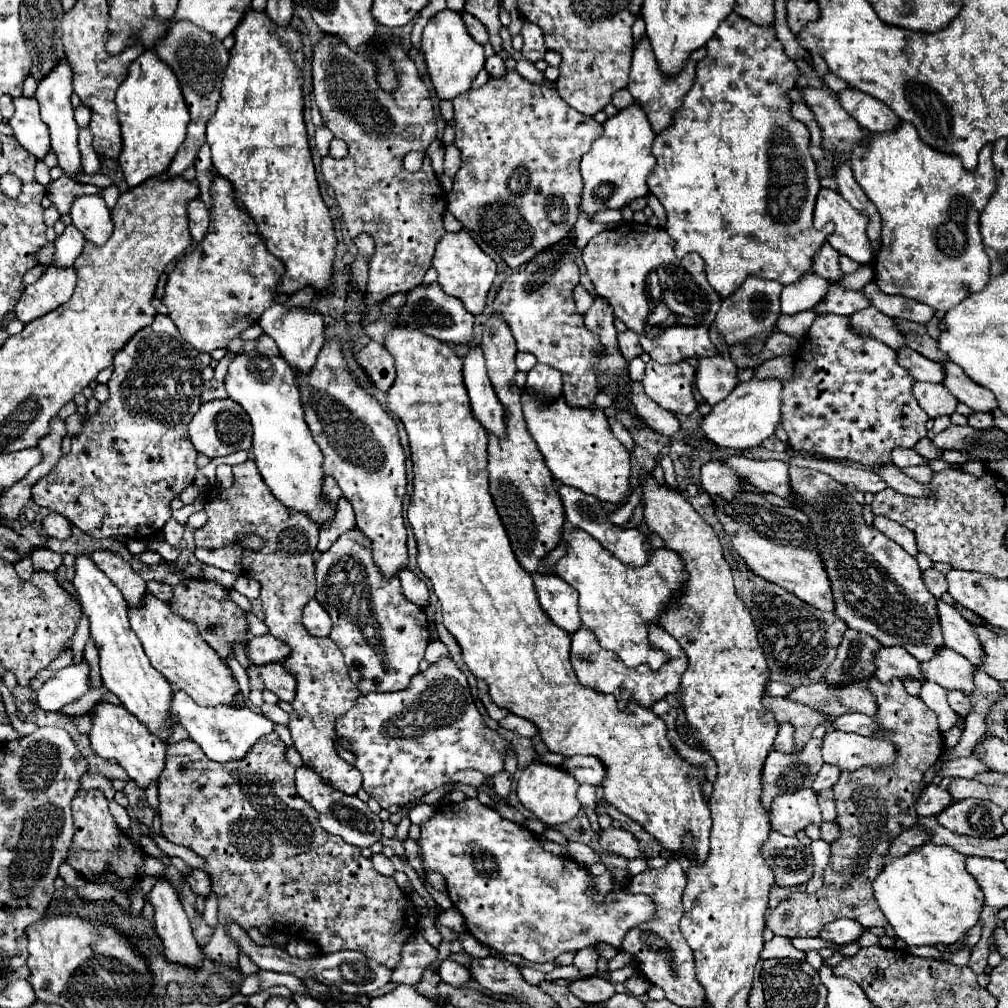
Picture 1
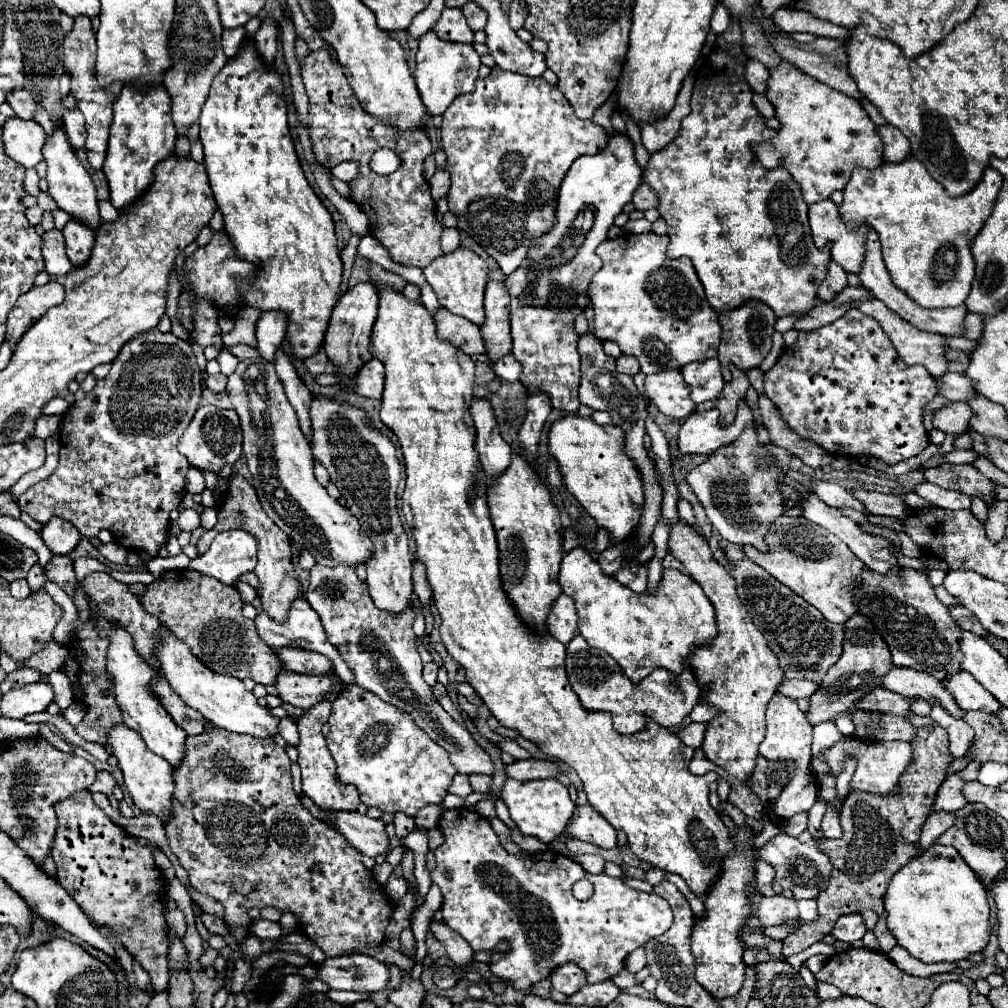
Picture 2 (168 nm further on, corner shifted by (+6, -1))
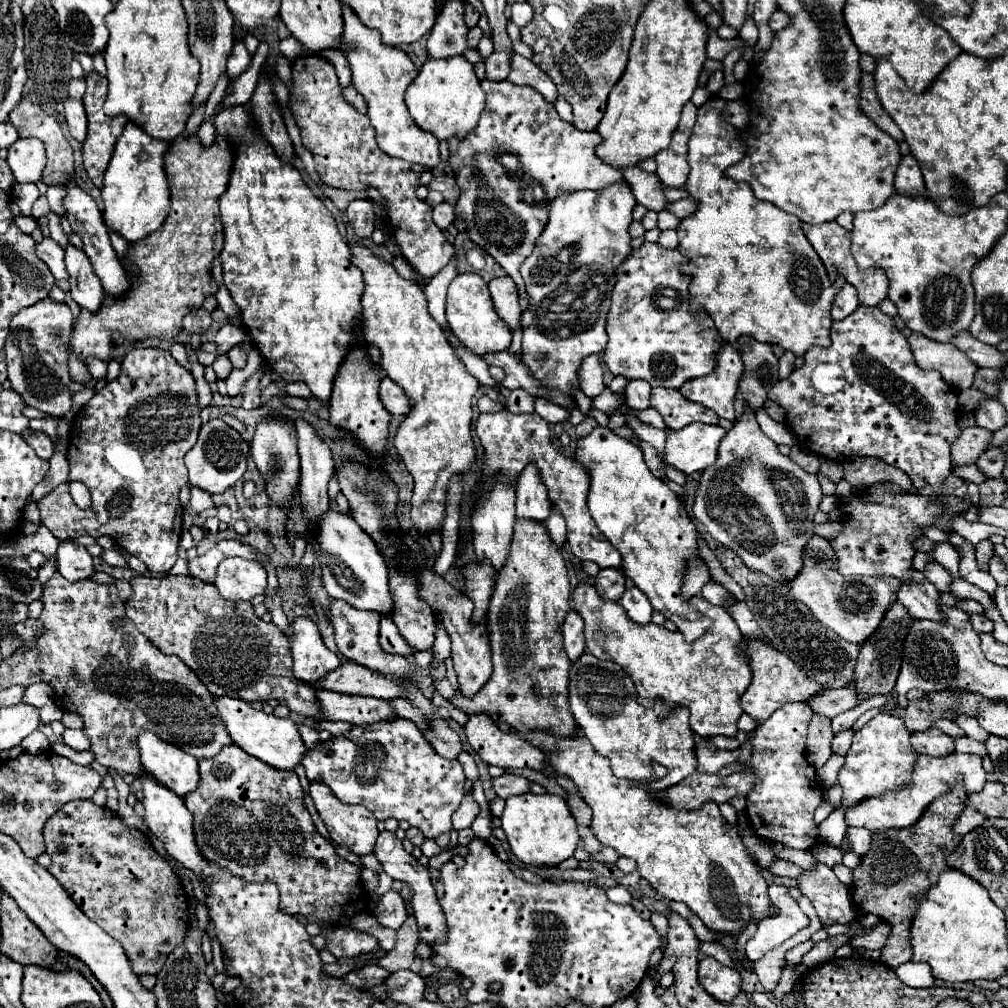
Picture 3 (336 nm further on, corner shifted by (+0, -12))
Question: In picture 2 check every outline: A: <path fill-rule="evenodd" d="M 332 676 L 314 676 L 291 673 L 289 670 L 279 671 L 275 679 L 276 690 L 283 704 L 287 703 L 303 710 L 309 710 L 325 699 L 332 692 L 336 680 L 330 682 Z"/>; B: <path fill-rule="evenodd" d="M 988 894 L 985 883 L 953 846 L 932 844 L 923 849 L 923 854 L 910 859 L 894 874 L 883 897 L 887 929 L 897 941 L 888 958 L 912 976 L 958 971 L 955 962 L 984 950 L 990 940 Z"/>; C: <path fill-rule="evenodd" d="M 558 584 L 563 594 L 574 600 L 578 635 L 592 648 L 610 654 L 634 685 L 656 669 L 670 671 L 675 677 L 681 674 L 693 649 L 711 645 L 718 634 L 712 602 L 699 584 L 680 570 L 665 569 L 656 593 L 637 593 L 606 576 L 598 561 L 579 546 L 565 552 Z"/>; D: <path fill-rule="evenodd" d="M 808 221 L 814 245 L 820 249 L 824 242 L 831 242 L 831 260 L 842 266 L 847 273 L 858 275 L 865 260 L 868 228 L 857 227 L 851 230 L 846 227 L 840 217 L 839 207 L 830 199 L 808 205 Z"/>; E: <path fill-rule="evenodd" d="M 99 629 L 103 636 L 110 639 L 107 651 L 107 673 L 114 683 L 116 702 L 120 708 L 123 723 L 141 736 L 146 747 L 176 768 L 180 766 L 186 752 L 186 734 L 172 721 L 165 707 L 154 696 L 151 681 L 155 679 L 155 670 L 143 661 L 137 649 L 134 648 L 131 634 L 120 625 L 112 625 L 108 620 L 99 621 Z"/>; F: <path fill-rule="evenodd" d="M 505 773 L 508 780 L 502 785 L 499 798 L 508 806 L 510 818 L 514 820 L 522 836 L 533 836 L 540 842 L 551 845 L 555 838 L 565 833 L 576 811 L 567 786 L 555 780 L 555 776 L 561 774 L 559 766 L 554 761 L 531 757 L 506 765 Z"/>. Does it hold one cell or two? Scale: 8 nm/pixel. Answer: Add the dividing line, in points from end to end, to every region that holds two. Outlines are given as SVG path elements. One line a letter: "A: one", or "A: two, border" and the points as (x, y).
A: one
B: two, border (897, 945), (901, 945), (912, 955), (926, 962), (954, 962)
C: one
D: one
E: one
F: two, border (554, 778), (531, 779), (508, 779)

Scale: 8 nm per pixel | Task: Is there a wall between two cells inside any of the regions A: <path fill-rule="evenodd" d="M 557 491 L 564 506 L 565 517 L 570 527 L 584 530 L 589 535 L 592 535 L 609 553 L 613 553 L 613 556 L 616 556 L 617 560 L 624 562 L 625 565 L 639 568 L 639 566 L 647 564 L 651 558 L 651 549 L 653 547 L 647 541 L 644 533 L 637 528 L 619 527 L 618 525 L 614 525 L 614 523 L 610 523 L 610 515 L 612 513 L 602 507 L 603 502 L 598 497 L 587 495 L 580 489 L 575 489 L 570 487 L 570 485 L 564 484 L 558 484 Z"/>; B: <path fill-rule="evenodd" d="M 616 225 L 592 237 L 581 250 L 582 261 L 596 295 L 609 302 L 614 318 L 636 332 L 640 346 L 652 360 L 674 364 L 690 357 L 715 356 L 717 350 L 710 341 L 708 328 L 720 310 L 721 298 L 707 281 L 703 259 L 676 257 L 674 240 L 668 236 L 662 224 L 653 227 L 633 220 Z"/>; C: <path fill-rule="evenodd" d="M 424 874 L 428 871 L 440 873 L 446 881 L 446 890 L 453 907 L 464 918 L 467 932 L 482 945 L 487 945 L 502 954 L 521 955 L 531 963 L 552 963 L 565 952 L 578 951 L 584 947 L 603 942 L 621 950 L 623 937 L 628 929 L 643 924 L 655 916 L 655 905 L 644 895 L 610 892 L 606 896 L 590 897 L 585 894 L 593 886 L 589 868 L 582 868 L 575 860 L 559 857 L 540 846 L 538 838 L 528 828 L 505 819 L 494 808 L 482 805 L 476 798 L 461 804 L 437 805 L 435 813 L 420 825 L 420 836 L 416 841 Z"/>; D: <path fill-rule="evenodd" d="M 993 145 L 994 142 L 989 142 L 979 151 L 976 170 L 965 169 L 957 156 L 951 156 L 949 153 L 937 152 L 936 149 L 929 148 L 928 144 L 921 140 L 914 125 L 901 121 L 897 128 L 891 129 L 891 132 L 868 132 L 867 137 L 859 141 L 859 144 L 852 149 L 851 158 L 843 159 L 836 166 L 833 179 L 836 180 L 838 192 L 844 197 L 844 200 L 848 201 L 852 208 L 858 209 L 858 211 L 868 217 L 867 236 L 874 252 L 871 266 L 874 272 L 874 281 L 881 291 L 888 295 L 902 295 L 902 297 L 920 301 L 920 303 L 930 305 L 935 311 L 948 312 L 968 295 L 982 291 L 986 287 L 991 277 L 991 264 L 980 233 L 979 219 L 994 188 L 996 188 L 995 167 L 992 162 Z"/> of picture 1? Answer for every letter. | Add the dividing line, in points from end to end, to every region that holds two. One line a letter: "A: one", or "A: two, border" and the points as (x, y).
A: one
B: one
C: one
D: two, border (848, 159), (853, 177), (879, 213), (881, 225), (880, 238), (877, 250), (874, 253)

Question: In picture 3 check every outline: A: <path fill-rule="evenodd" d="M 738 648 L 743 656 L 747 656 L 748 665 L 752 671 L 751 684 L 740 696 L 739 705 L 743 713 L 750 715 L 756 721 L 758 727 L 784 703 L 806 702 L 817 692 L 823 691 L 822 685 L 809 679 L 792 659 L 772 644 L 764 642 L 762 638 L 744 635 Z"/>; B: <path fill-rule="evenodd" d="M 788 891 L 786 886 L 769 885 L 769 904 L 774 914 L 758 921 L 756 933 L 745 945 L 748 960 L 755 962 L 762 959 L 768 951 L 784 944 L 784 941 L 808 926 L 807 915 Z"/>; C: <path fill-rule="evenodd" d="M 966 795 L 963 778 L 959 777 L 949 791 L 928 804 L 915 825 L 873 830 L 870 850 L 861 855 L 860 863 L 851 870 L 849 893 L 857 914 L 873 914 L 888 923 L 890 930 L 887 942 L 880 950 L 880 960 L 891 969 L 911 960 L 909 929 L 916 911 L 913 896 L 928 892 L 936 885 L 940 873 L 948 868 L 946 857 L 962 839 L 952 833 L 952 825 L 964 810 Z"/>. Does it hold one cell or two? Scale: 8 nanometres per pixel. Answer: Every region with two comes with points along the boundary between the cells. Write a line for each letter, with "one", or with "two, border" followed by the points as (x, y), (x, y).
A: one
B: one
C: one

